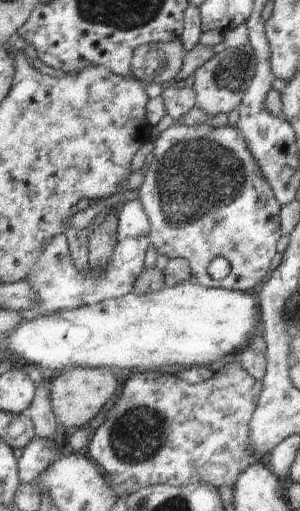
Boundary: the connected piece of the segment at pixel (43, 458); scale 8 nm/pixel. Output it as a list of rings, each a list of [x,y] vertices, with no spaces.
[[[34,438],[23,450],[18,460],[18,479],[20,483],[31,484],[53,460],[60,456],[46,439]]]

